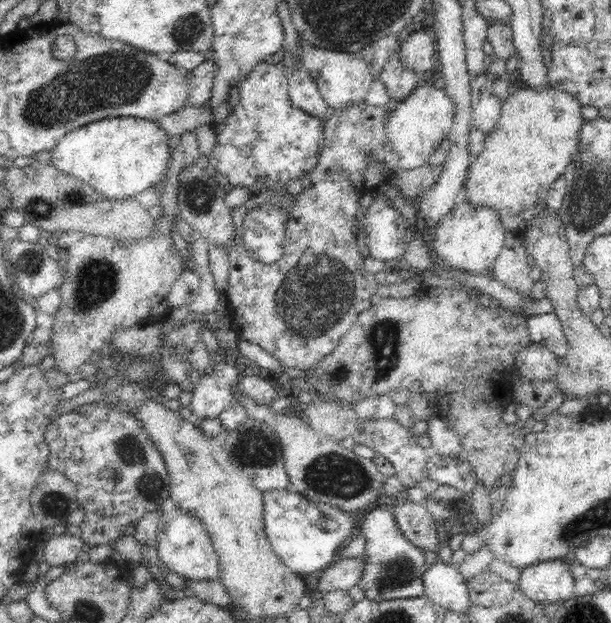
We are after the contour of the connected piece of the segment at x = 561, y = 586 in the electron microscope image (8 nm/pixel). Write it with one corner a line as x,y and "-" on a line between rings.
563,559
523,567
518,584
529,599
544,605
575,596
573,574

